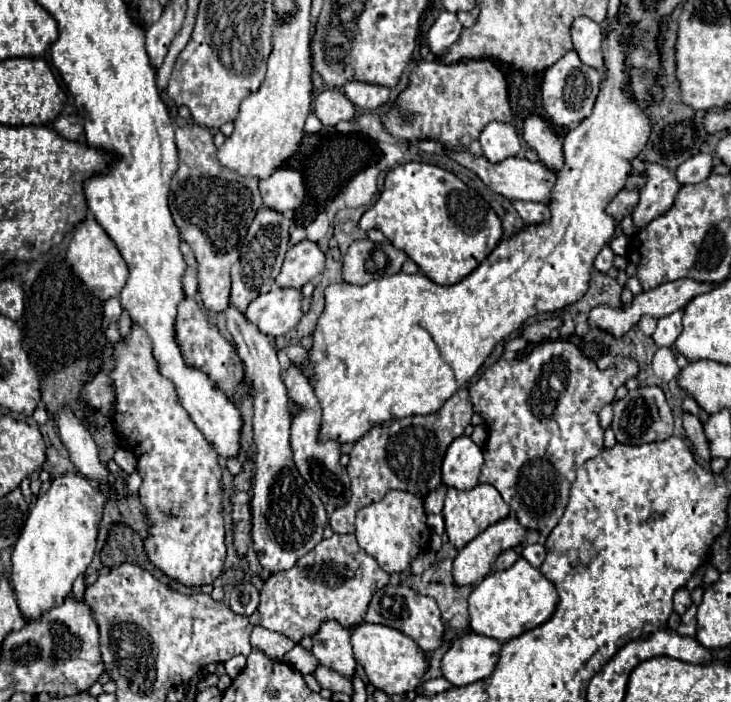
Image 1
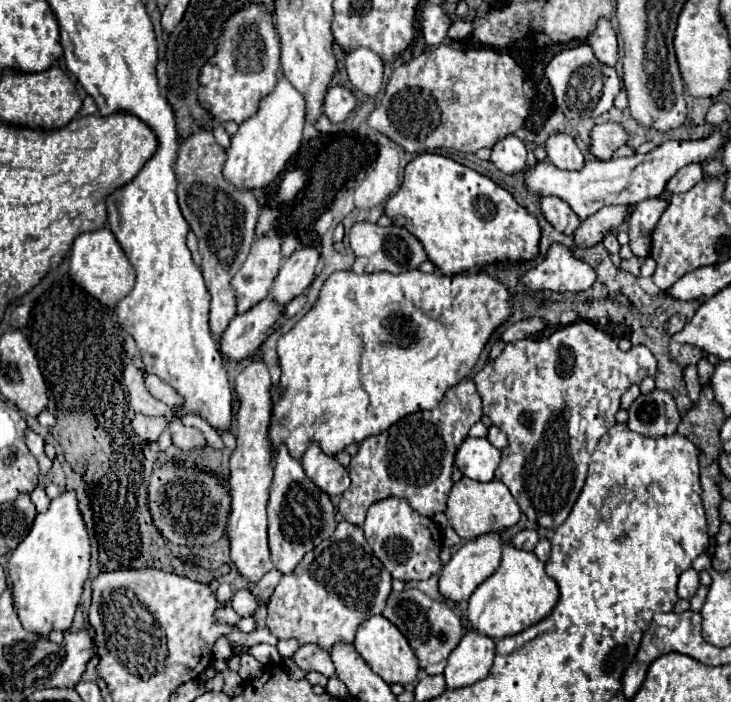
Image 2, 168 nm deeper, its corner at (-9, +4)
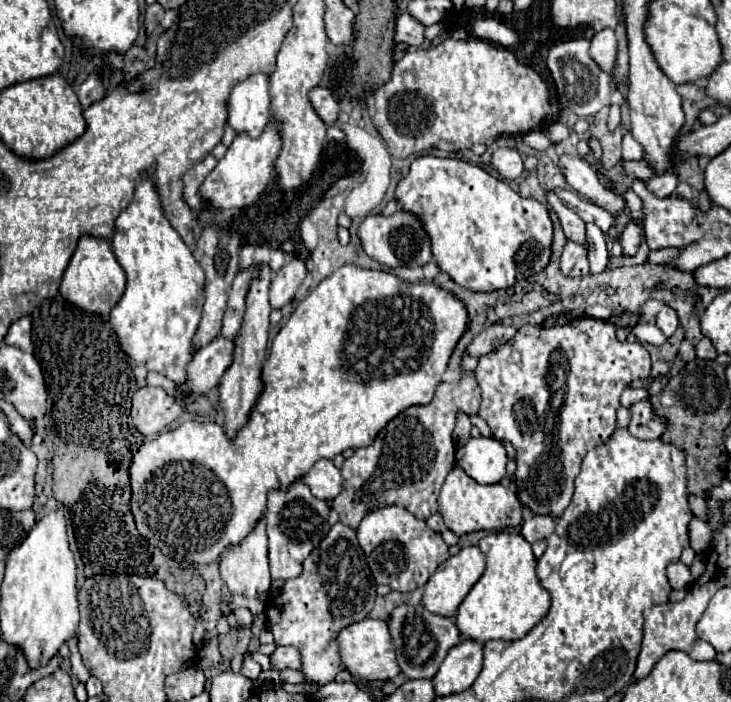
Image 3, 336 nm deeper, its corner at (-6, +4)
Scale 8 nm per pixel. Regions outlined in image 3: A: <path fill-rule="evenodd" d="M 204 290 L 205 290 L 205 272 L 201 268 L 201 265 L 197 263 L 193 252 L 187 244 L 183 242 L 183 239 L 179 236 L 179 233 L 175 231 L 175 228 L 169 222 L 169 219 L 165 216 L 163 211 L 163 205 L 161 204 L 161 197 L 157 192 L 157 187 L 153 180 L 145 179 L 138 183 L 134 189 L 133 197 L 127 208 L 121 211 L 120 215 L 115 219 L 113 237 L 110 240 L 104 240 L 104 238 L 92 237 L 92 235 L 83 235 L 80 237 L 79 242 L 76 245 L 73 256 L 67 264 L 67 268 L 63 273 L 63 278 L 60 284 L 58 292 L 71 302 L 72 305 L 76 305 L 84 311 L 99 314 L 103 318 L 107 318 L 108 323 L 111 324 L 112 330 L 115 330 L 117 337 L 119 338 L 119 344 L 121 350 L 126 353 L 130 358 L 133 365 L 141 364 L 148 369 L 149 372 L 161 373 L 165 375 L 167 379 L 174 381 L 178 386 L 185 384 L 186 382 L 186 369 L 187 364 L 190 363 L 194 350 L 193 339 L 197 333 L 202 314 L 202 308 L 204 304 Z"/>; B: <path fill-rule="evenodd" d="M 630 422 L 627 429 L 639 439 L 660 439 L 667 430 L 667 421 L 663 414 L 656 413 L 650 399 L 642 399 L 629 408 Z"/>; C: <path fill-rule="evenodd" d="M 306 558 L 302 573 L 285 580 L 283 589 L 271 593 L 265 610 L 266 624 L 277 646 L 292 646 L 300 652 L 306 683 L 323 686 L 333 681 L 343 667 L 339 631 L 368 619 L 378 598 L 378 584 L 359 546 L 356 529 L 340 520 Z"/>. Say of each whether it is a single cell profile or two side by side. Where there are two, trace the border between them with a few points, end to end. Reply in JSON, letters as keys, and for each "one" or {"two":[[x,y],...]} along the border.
{"A":{"two":[[109,241],[110,249],[125,273],[125,288],[106,317]]},"B":"one","C":"one"}

